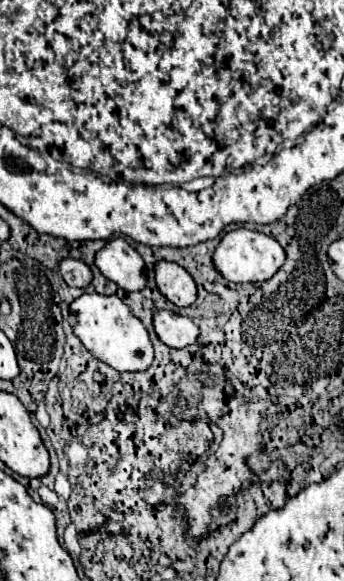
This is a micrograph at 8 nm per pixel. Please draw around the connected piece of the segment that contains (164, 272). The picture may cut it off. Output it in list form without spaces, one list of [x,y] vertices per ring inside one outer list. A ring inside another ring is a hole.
[[[158,261],[154,265],[154,273],[160,293],[174,305],[188,307],[196,301],[196,283],[184,267],[170,261]]]

